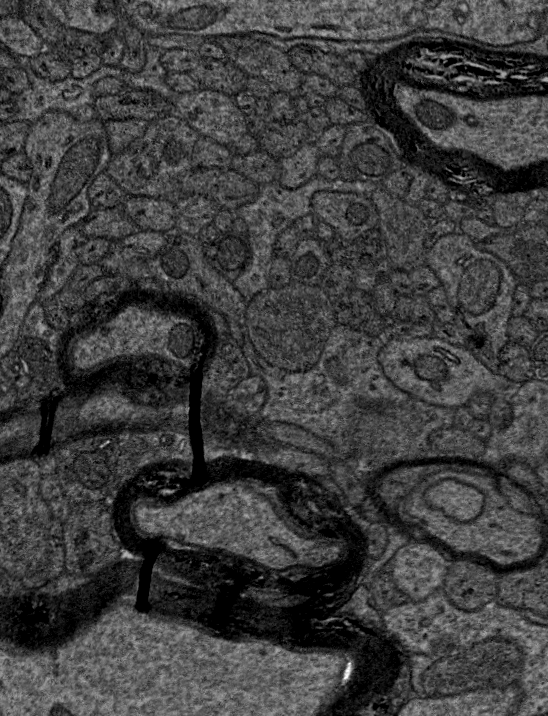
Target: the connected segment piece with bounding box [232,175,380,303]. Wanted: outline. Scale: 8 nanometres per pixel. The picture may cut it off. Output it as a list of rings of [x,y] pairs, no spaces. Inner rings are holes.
[[[314,176],[308,182],[296,189],[288,189],[278,182],[270,182],[258,185],[257,198],[250,203],[238,207],[233,213],[234,217],[240,217],[247,226],[247,237],[251,248],[251,260],[245,270],[232,284],[240,292],[246,303],[256,294],[270,287],[269,269],[274,256],[274,243],[277,236],[292,226],[294,222],[307,214],[312,213],[311,199],[317,191],[337,191],[342,193],[356,193],[360,196],[370,197],[380,184],[369,181],[353,180],[345,181],[341,177],[335,180],[326,180],[320,176]]]

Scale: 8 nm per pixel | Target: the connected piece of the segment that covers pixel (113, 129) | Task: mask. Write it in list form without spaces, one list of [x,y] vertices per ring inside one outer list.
[[[141,119],[107,120],[104,127],[112,155],[125,150],[134,140],[145,134],[149,122]]]

